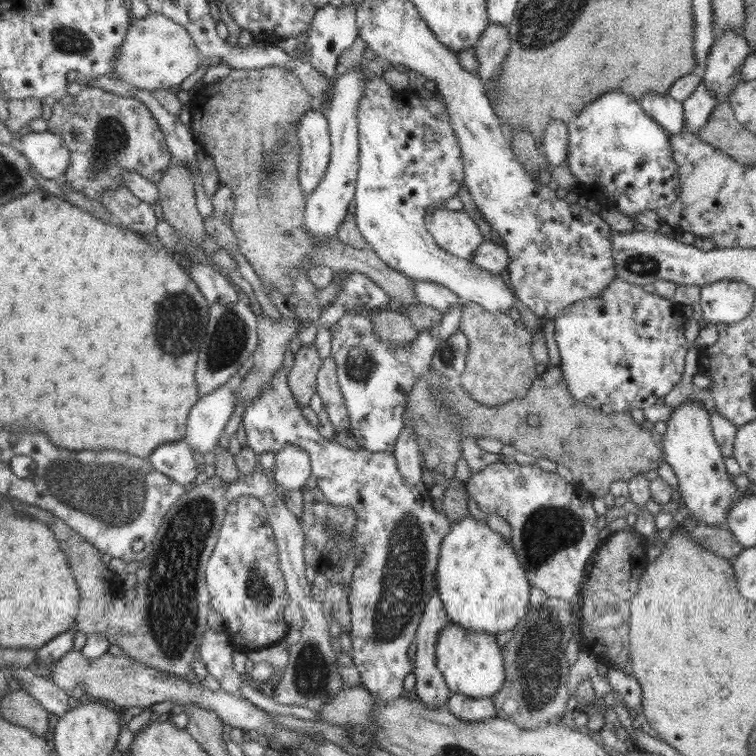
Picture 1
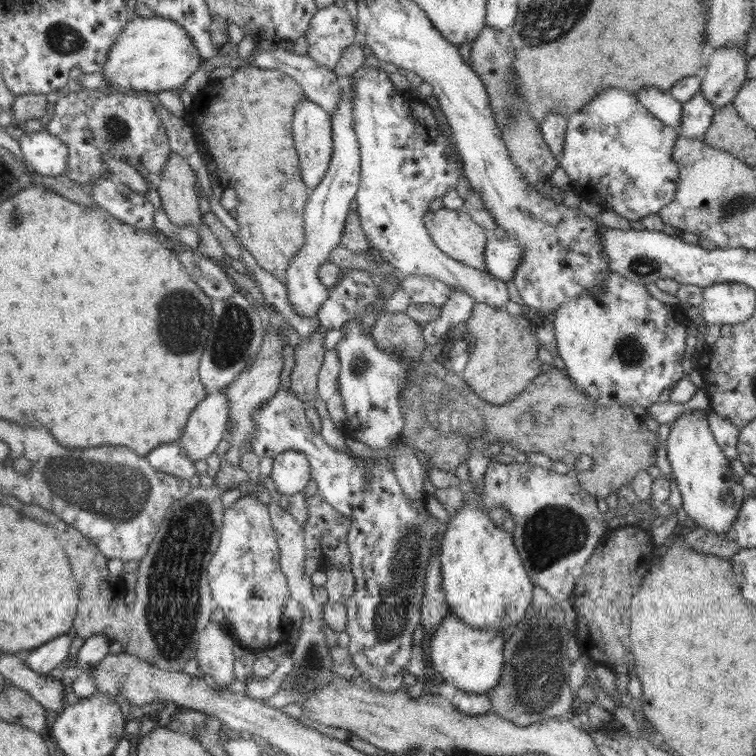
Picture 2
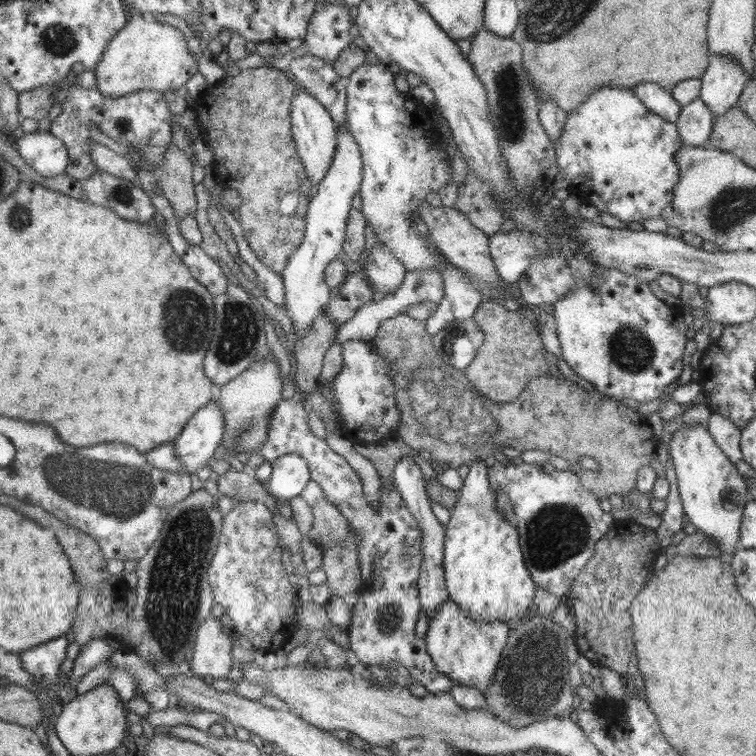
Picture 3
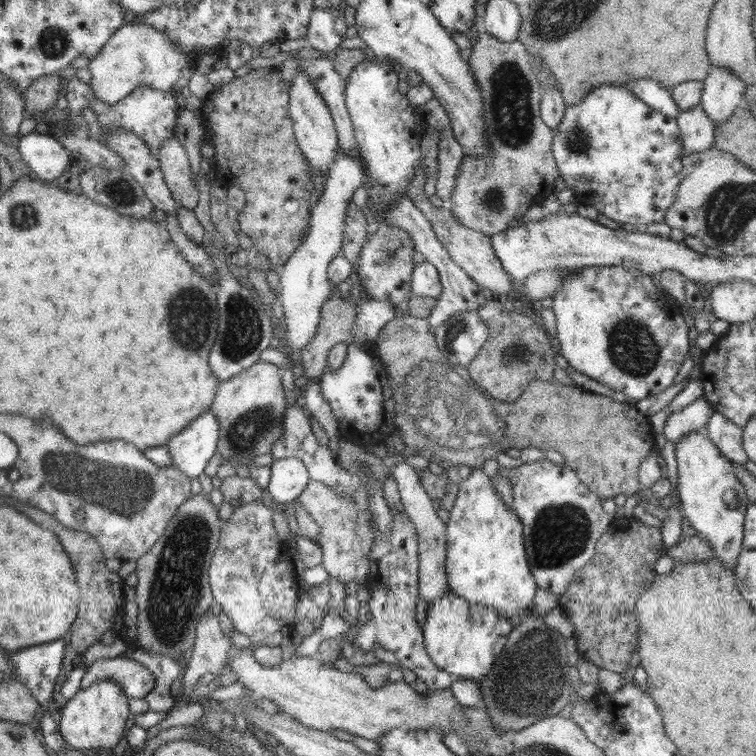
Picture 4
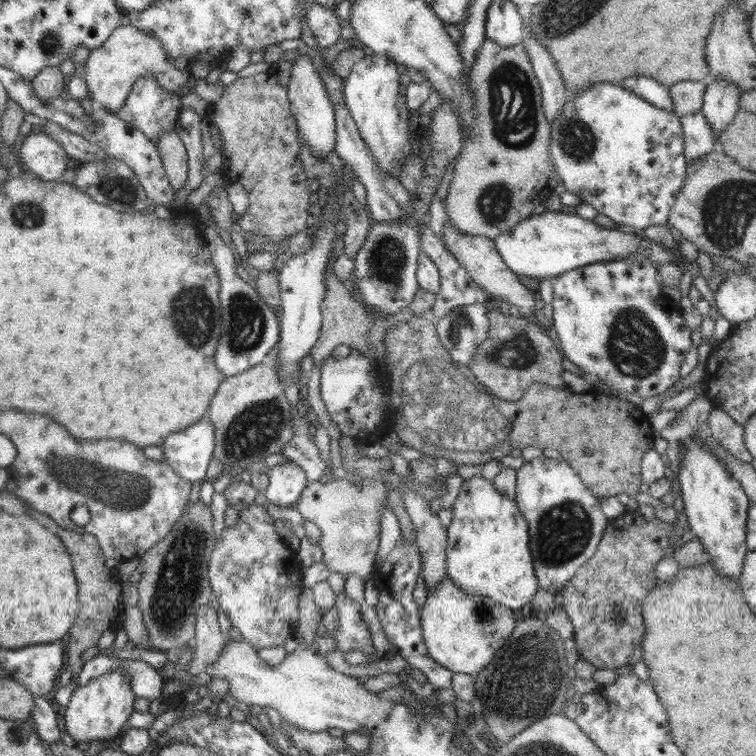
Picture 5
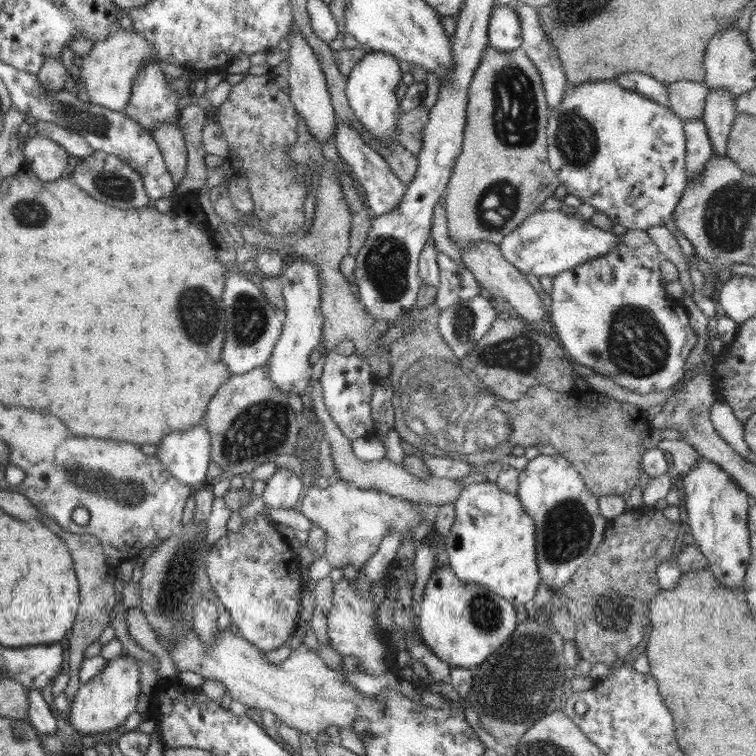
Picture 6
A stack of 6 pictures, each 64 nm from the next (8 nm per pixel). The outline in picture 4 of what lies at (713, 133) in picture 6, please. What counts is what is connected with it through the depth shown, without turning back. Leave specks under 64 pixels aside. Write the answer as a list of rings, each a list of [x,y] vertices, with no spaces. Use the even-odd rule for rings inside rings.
[[[717,66],[709,70],[703,80],[700,105],[715,127],[726,124],[736,108],[744,105],[746,87],[732,71]]]

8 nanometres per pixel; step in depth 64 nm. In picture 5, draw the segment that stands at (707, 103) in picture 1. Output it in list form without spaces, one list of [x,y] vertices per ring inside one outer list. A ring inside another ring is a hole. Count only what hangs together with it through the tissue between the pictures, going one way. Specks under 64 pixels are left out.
[[[701,112],[681,116],[680,123],[683,130],[684,154],[688,161],[709,155],[717,149],[713,130]]]

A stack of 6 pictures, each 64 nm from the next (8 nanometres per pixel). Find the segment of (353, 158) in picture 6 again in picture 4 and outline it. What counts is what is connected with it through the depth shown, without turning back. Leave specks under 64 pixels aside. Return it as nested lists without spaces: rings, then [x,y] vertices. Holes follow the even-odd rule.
[[[310,58],[299,60],[299,70],[303,70],[311,83],[317,88],[320,96],[327,104],[337,132],[340,153],[348,153],[356,157],[363,166],[364,184],[369,185],[367,166],[361,157],[358,142],[354,136],[352,120],[345,103],[345,86],[347,79],[343,79],[333,67],[333,61],[327,58]],[[403,192],[403,194],[399,194],[399,196],[397,196],[393,202],[389,202],[389,204],[375,202],[372,213],[380,224],[388,224],[394,228],[404,229],[406,232],[409,232],[413,244],[416,245],[415,250],[420,254],[422,260],[432,263],[437,268],[442,285],[442,292],[436,299],[434,308],[432,308],[427,318],[434,329],[442,326],[443,322],[446,322],[453,314],[470,312],[486,302],[484,287],[475,283],[462,267],[458,266],[458,264],[450,259],[448,251],[446,251],[442,243],[437,239],[432,225],[428,222],[424,214],[422,214],[422,211],[412,202],[408,193]]]

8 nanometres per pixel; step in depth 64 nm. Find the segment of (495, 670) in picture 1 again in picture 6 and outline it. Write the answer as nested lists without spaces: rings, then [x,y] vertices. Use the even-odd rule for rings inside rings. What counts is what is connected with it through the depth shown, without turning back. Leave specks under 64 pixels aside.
[[[449,564],[436,567],[430,575],[417,613],[418,631],[425,645],[451,667],[466,670],[484,664],[508,640],[518,622],[516,607],[486,587],[460,580]]]

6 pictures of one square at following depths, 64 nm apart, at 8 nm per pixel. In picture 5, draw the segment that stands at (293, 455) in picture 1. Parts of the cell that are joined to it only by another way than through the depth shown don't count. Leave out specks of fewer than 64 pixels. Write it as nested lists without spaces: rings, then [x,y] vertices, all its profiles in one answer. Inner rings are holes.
[[[293,461],[276,464],[268,478],[269,487],[264,495],[272,504],[286,508],[296,504],[308,484],[304,470]]]

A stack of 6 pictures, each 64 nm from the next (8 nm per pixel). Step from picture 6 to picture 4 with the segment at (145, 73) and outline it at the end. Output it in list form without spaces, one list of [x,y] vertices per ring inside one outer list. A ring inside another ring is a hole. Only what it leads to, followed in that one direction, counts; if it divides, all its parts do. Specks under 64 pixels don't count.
[[[73,77],[69,80],[66,88],[66,99],[68,100],[68,110],[72,115],[80,115],[86,107],[93,108],[100,125],[103,127],[124,128],[139,136],[158,154],[163,142],[174,134],[175,123],[179,115],[175,92],[159,91],[149,86],[138,86],[128,96],[118,101],[114,106],[106,106],[104,102],[96,98],[93,90],[88,89],[82,80]]]

